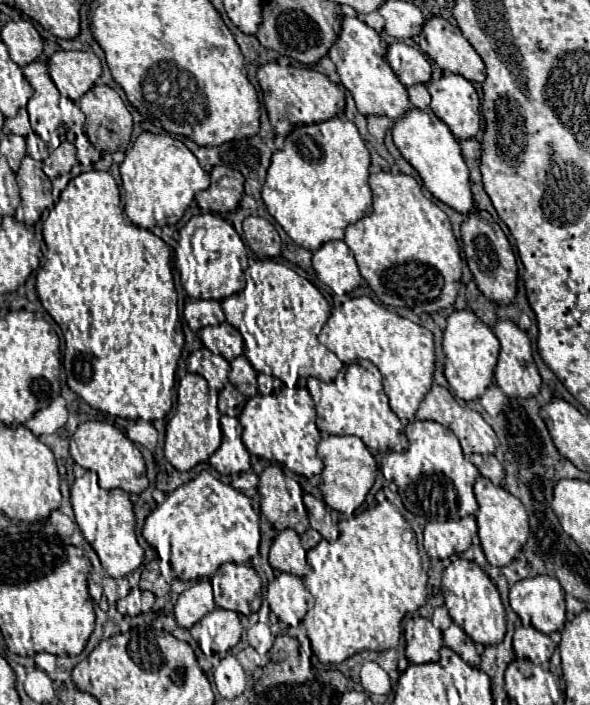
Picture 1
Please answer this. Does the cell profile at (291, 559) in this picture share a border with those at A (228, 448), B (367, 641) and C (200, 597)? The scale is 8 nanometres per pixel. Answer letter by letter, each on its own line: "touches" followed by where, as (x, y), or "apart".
A: apart
B: touches (307, 566)
C: apart

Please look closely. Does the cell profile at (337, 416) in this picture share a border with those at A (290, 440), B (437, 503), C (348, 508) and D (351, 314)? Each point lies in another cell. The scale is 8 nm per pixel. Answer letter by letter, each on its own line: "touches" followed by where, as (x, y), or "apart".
A: touches (312, 399)
B: touches (407, 441)
C: touches (354, 436)
D: touches (382, 386)

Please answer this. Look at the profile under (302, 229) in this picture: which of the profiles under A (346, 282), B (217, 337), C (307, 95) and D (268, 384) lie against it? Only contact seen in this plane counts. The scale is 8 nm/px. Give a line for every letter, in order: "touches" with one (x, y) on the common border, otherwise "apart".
A: touches (327, 242)
B: apart
C: touches (313, 124)
D: apart

